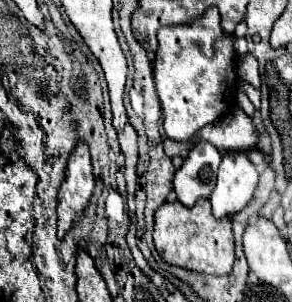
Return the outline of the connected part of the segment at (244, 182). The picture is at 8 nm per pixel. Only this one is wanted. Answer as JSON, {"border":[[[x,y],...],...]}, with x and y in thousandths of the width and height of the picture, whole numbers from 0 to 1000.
{"border":[[[784,500],[777,513],[764,513],[743,606],[716,652],[729,719],[798,719],[825,692],[839,692],[866,652],[880,593],[887,573],[832,500]]]}

